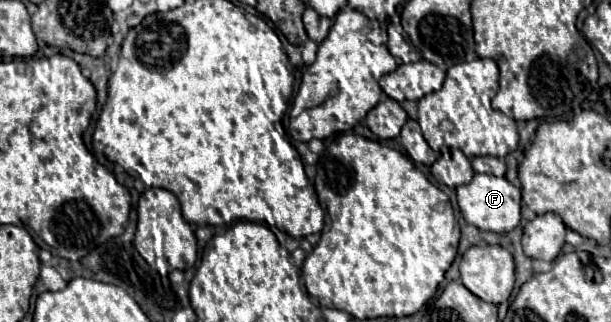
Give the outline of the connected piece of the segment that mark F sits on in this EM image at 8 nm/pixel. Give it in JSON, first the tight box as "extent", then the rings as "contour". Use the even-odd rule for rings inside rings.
{"extent":[457,173,521,233],"contour":[[[475,173],[471,183],[457,187],[457,201],[465,221],[479,227],[481,231],[509,233],[521,221],[521,191],[515,185],[511,185],[505,177],[499,179],[495,175]]]}

